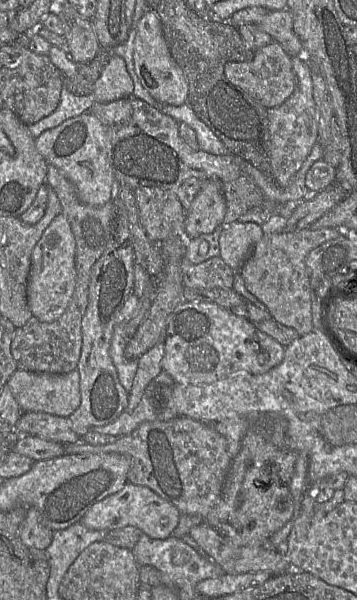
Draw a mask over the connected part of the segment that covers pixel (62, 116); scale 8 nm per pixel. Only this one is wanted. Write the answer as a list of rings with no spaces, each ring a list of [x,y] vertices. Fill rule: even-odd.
[[[63,87],[60,103],[56,110],[40,121],[29,125],[29,131],[34,138],[37,138],[44,131],[54,128],[66,120],[81,115],[84,112],[89,112],[96,102],[96,98],[93,94],[77,96]]]

